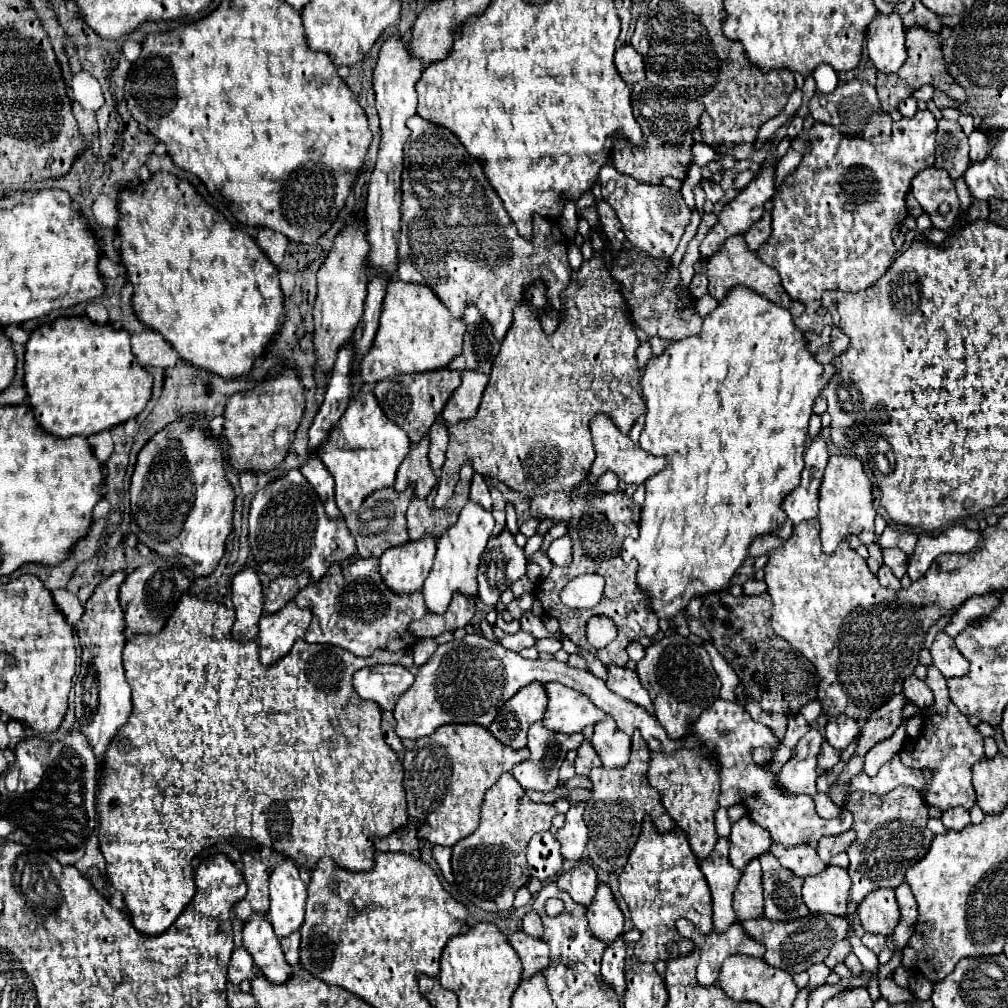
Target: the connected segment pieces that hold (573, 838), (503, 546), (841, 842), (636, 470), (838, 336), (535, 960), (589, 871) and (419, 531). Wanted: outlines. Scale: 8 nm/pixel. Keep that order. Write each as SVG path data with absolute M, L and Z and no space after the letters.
M583 802L569 808L565 814L565 826L557 830L557 840L561 842L561 854L565 860L579 862L587 846L587 826L583 820Z
M509 530L491 538L479 564L479 600L495 606L499 596L525 574L527 558Z
M853 829L844 832L843 836L823 836L817 842L817 854L825 862L825 866L829 866L831 864L831 858L835 854L839 854L839 852L845 852L853 844L853 840L855 839L856 833Z
M599 414L599 416L595 416L591 420L591 434L593 434L593 444L595 444L597 458L595 458L595 462L593 462L593 466L591 466L589 474L587 474L587 478L589 478L587 482L589 484L595 482L603 472L613 470L619 477L619 480L623 480L627 484L637 484L639 486L647 478L651 478L657 472L661 472L665 468L665 464L667 464L667 460L663 456L661 458L659 456L651 456L645 450L641 450L637 444L633 444L631 438L625 436L625 434L621 434L619 428L605 414Z
M832 326L829 344L831 344L833 352L837 352L837 356L839 356L848 347L849 338L843 334L841 329L836 326Z
M513 932L509 944L515 948L523 962L523 978L531 978L535 972L545 972L551 964L549 948L543 940L537 940L525 932Z
M579 862L573 870L569 872L563 872L559 878L557 878L557 886L559 890L567 892L577 904L581 906L589 906L591 900L595 898L595 892L597 892L597 874L595 870L591 868L589 862Z
M465 464L461 468L461 480L455 488L453 498L449 500L447 510L427 510L425 500L417 500L417 498L411 500L407 510L407 530L413 542L421 540L423 536L433 536L437 540L439 536L443 536L447 528L451 528L451 524L455 524L463 504L467 504L469 500L471 478L473 478L473 468L471 464Z

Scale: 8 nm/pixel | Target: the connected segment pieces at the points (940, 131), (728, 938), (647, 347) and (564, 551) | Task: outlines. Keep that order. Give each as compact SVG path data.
M939 120L937 128L937 156L935 168L949 172L951 180L957 180L969 168L969 144L961 126L951 120Z
M733 924L727 932L715 936L715 932L701 936L699 932L691 932L691 940L699 948L701 962L697 966L697 982L701 986L713 986L719 976L719 968L727 956L745 954L753 958L763 958L763 944L755 942L747 936L741 924Z
M649 342L641 343L636 351L637 365L641 370L644 370L649 360L652 358L653 354L651 351L651 345Z
M561 536L561 538L553 540L547 550L547 556L551 558L551 562L555 566L569 566L571 564L571 538Z

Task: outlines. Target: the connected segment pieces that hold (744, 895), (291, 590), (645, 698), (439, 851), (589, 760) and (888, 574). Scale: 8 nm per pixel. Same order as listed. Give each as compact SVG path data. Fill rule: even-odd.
M751 860L741 872L741 882L735 890L733 908L739 922L763 916L763 888L761 888L761 868L759 860Z
M303 572L299 576L283 576L271 582L269 592L265 596L265 614L279 612L287 602L291 602L299 588L305 588L309 584L309 574Z
M611 666L609 668L609 678L607 678L607 688L611 692L615 692L617 696L623 696L625 700L631 700L631 702L639 704L641 708L645 708L647 712L653 714L653 704L649 700L649 692L641 686L637 672L633 672L629 668Z
M433 846L433 858L441 870L441 874L445 876L445 880L449 884L453 884L453 872L451 872L451 848L445 846Z
M583 742L581 744L581 748L577 750L577 760L575 760L575 772L579 774L579 776L589 776L589 772L591 772L591 768L597 768L597 766L601 766L601 760L599 760L599 756L597 756L597 752L593 750L593 746L587 742Z
M881 566L881 570L877 572L877 578L879 578L881 586L885 586L885 588L891 588L891 590L899 590L901 588L899 578L895 578L893 572L887 566Z

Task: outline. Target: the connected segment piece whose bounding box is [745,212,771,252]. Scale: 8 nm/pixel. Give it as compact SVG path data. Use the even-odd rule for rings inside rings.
M765 212L765 214L763 214L763 220L759 220L759 224L755 224L755 226L745 234L747 248L751 248L751 252L757 252L759 246L765 244L769 236L771 236L771 214Z

